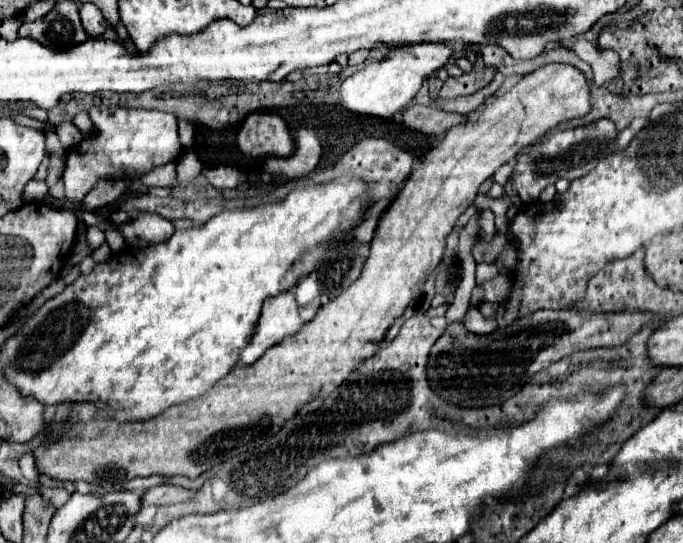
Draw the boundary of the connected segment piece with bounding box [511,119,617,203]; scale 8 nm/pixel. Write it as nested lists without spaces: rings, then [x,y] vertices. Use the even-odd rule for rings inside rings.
[[[599,119],[597,123],[591,123],[581,129],[555,131],[543,141],[531,145],[527,153],[521,153],[517,157],[517,165],[511,175],[513,189],[519,193],[523,203],[533,203],[539,199],[539,193],[547,185],[555,185],[557,179],[563,177],[563,179],[573,181],[573,179],[587,175],[591,169],[595,169],[595,165],[601,159],[613,153],[615,139],[617,139],[617,129],[611,119]]]

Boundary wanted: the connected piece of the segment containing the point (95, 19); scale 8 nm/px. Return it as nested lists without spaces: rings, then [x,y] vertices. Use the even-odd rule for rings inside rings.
[[[83,3],[81,5],[81,21],[83,21],[85,31],[91,37],[101,37],[103,31],[107,29],[107,21],[105,21],[103,13],[93,3]]]

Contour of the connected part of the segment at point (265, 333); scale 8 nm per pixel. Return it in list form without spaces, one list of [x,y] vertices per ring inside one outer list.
[[[291,291],[279,293],[277,297],[269,297],[263,303],[261,319],[257,323],[251,343],[241,355],[241,363],[255,363],[267,349],[279,345],[285,337],[297,335],[303,325],[305,323],[299,315],[299,303]]]

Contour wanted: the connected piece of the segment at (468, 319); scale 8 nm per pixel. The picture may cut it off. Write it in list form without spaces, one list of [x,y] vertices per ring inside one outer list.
[[[471,305],[465,315],[465,327],[473,333],[491,333],[497,329],[497,323],[495,323],[495,319],[485,319],[479,313],[479,309],[475,305]]]

